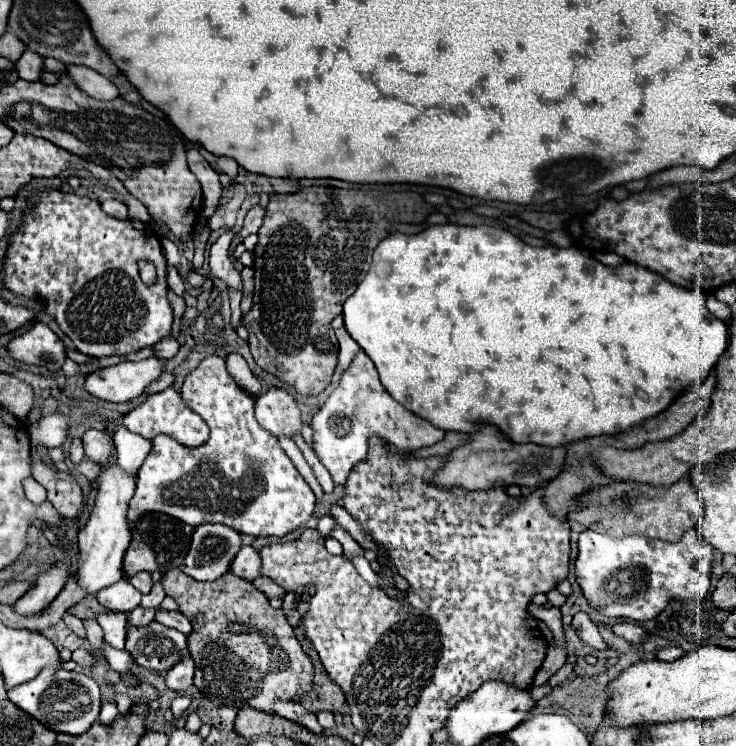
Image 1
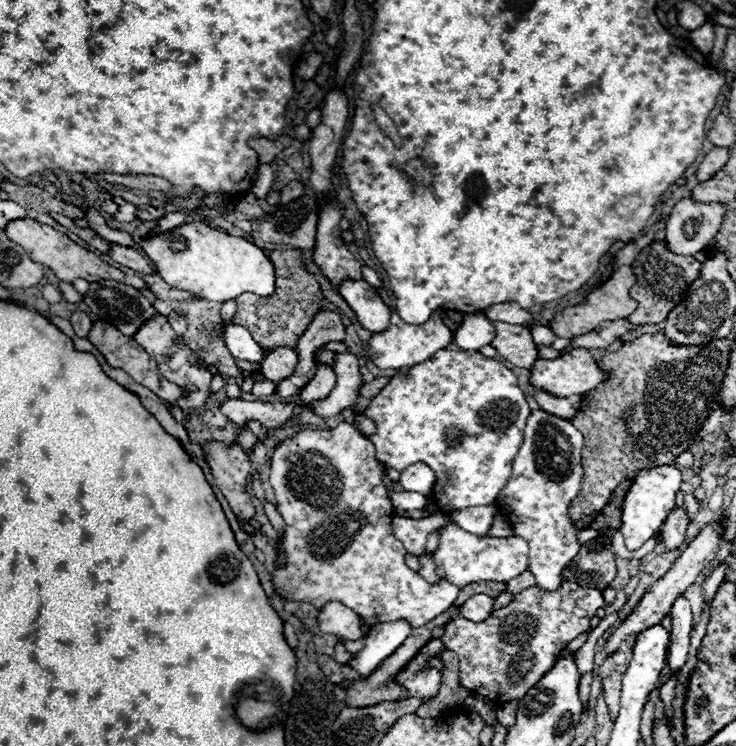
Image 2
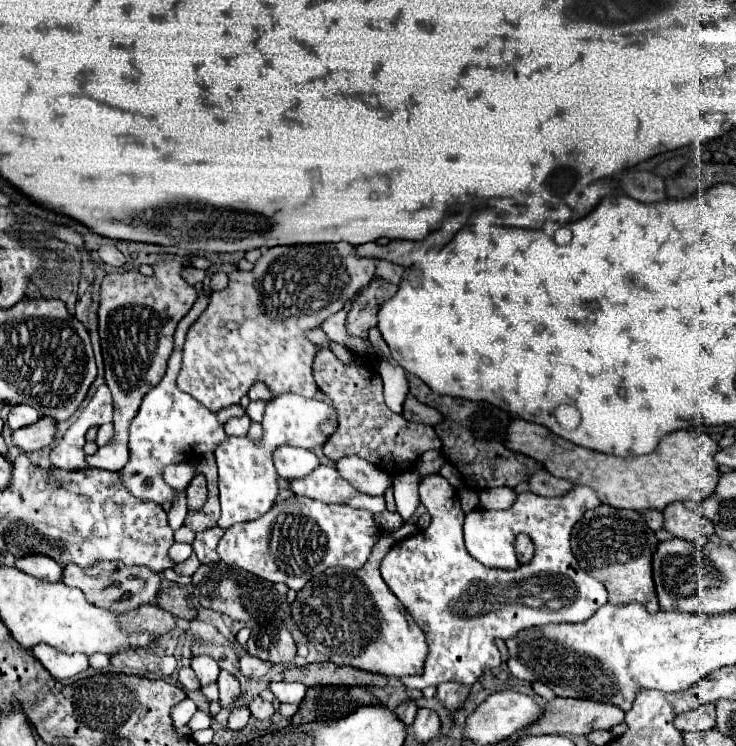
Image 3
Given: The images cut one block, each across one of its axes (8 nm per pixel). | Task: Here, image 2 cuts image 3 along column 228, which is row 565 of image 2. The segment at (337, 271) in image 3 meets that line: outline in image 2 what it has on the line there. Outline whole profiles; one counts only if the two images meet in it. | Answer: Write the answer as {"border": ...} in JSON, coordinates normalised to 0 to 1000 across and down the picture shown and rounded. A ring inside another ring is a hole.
{"border":[[[462,568],[454,576],[410,576],[386,590],[370,609],[367,649],[375,660],[375,681],[389,700],[383,721],[372,732],[375,794],[394,807],[418,807],[438,818],[448,804],[459,804],[481,818],[500,839],[533,831],[554,831],[563,842],[576,839],[606,820],[622,802],[622,788],[606,776],[584,783],[549,756],[549,732],[533,716],[535,681],[519,646],[519,627],[511,617],[508,595],[478,568]],[[378,743],[389,743],[389,756],[378,759]]]}

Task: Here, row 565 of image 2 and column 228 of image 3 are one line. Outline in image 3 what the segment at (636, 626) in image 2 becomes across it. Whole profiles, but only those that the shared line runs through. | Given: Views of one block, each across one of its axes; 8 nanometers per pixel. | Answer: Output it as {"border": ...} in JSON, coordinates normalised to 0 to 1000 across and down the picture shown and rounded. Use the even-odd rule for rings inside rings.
{"border":[[[302,898],[296,906],[296,922],[299,922],[299,946],[302,949],[318,949],[318,941],[326,933],[323,912],[313,901]]]}

